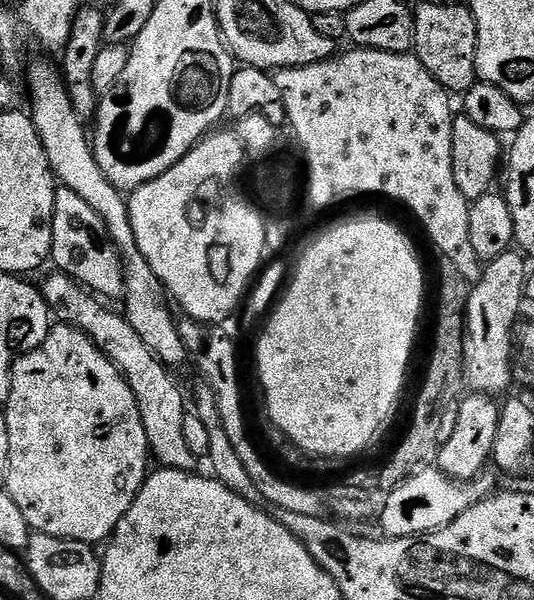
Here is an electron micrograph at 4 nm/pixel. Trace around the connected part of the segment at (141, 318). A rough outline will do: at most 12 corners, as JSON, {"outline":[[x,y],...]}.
{"outline":[[61,70],[28,71],[57,182],[90,203],[124,263],[123,316],[169,370],[190,361],[164,284],[102,175]]}

